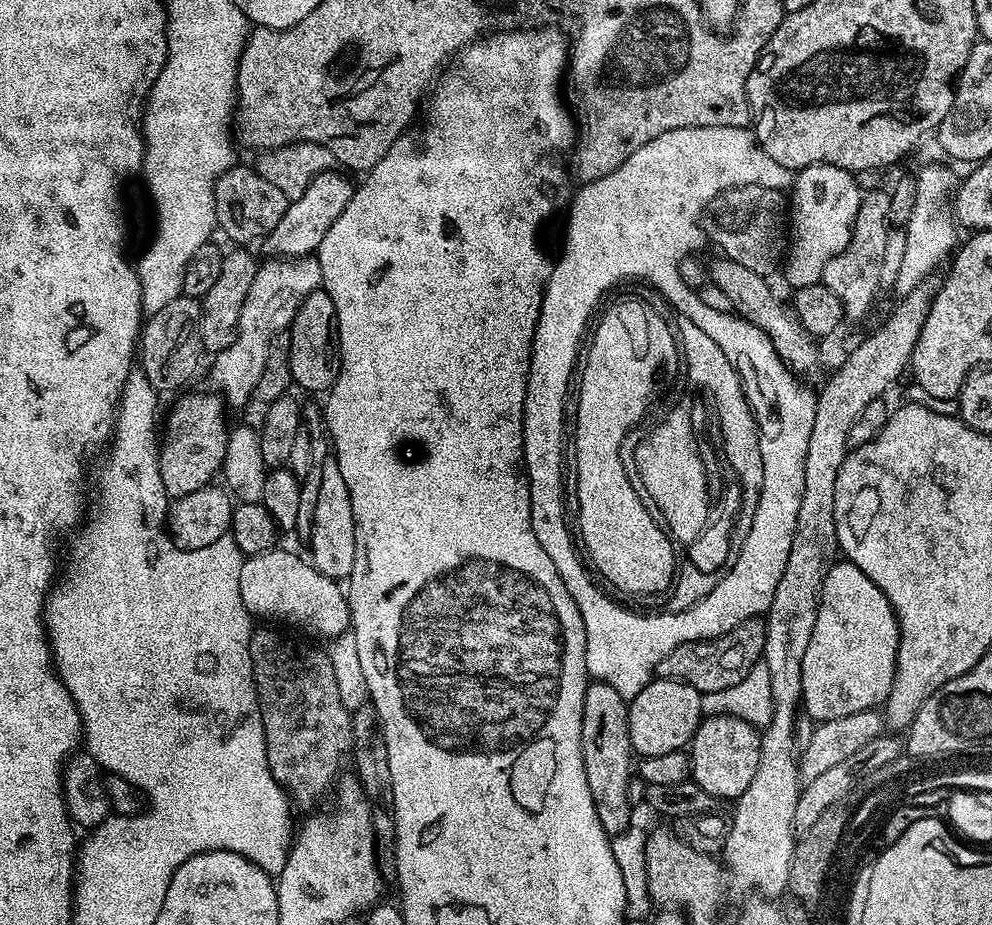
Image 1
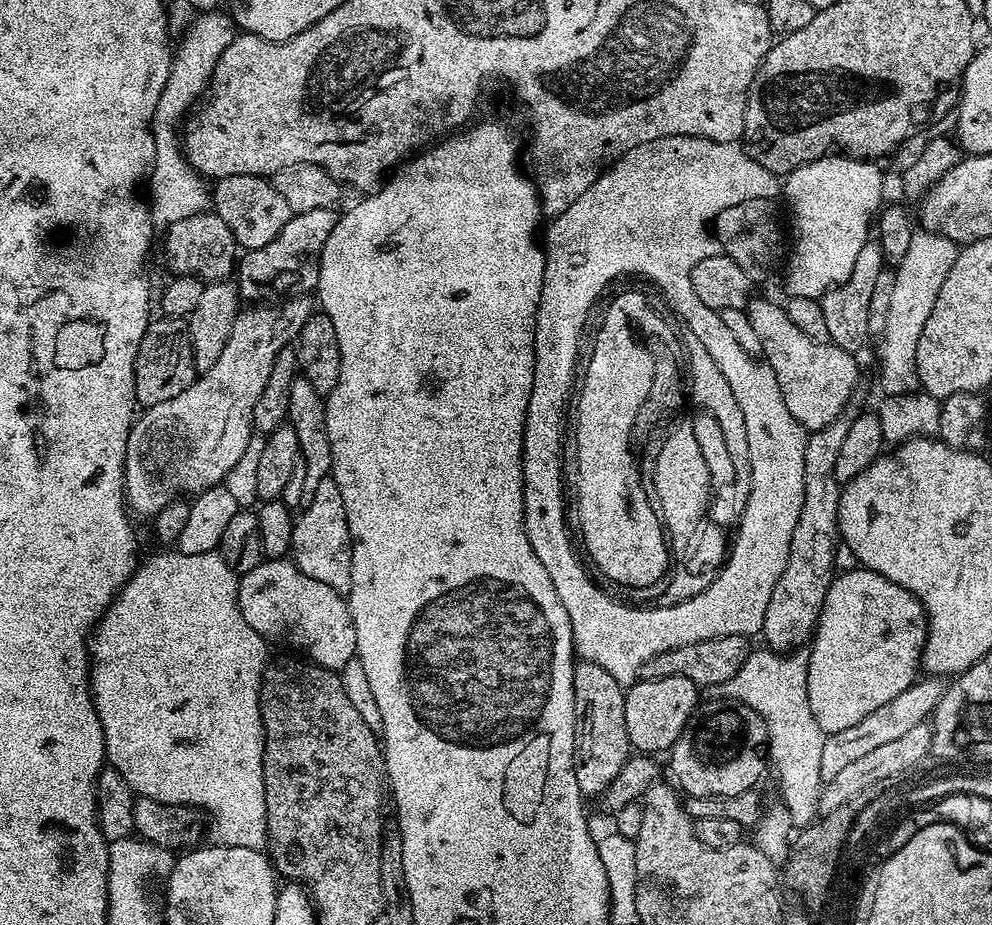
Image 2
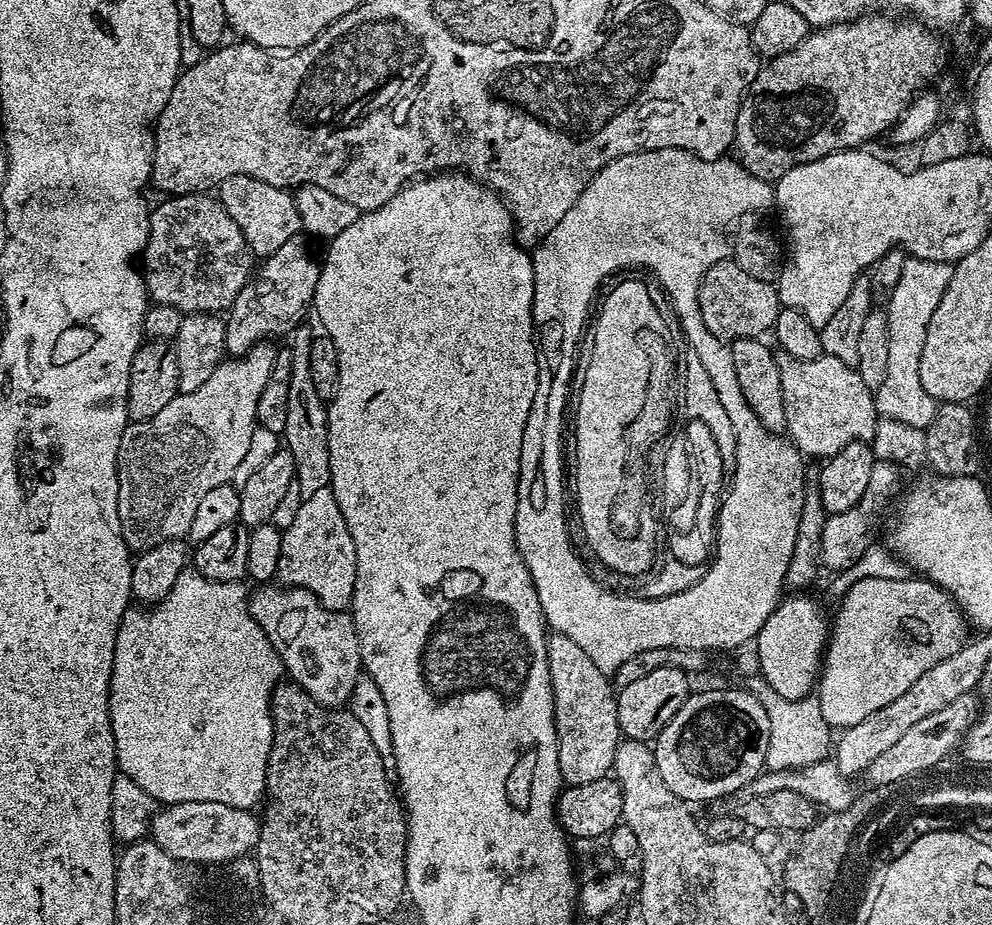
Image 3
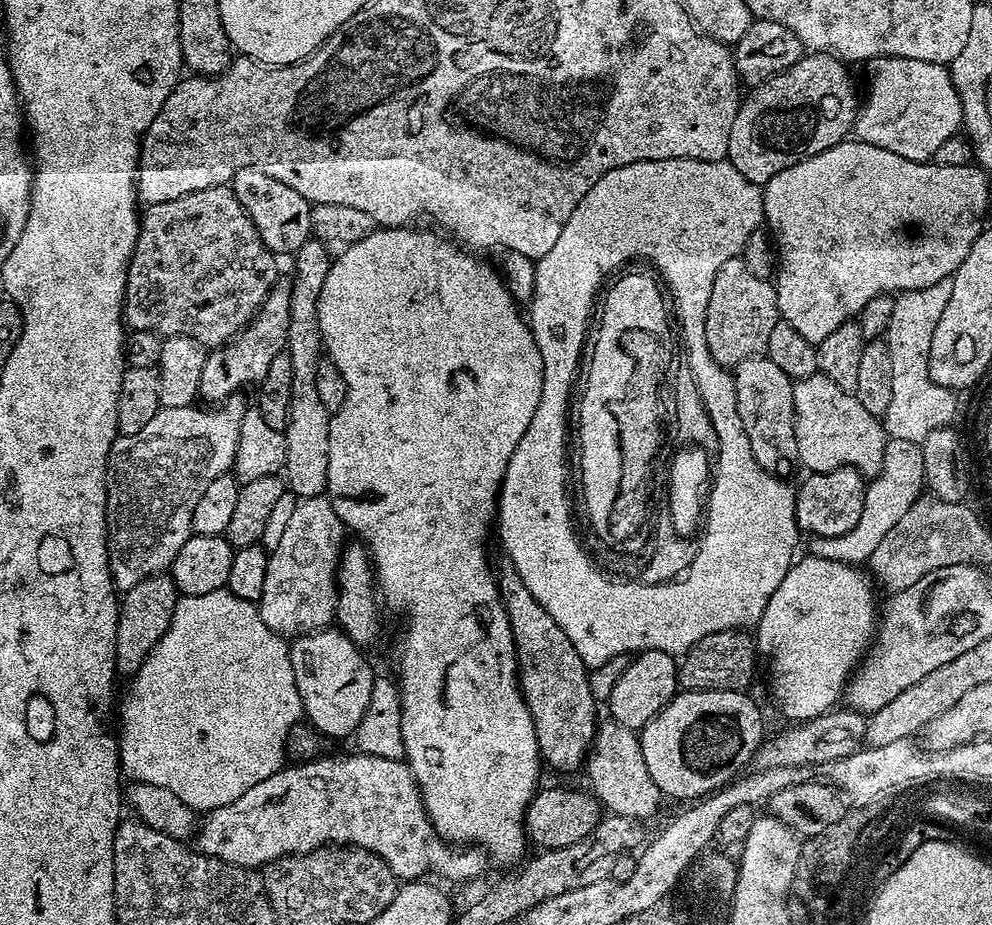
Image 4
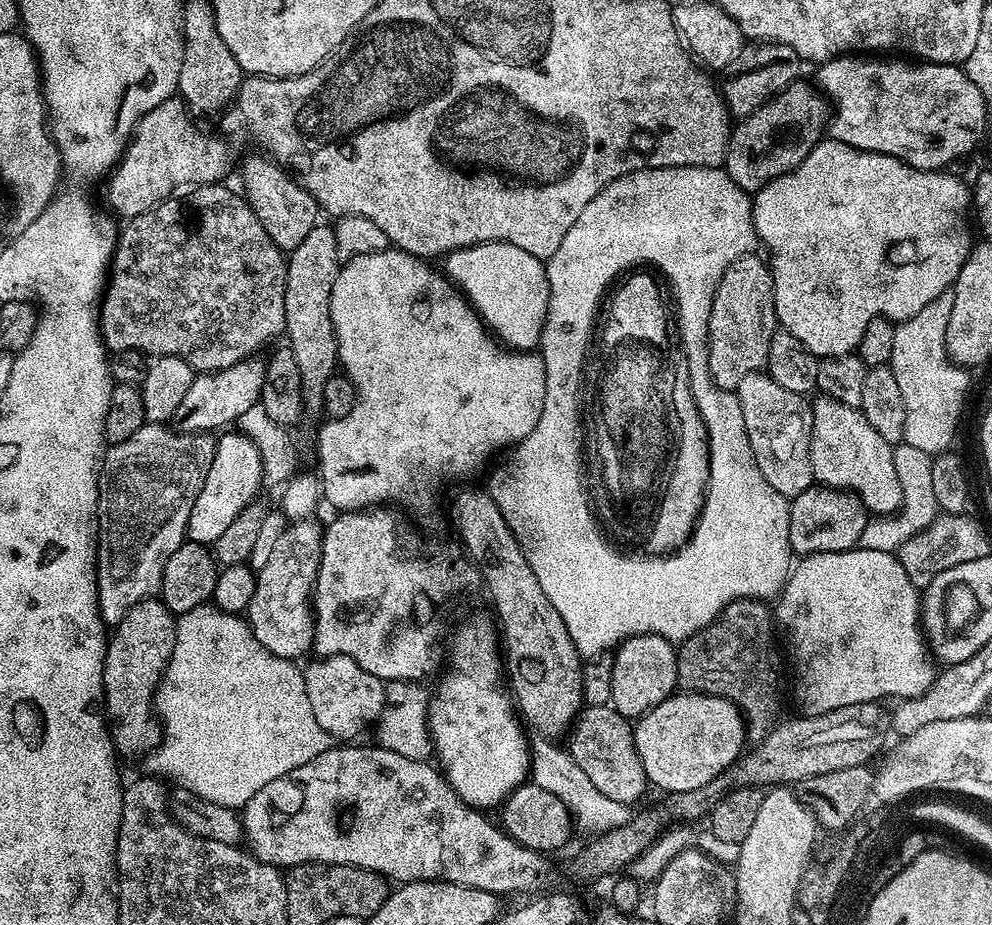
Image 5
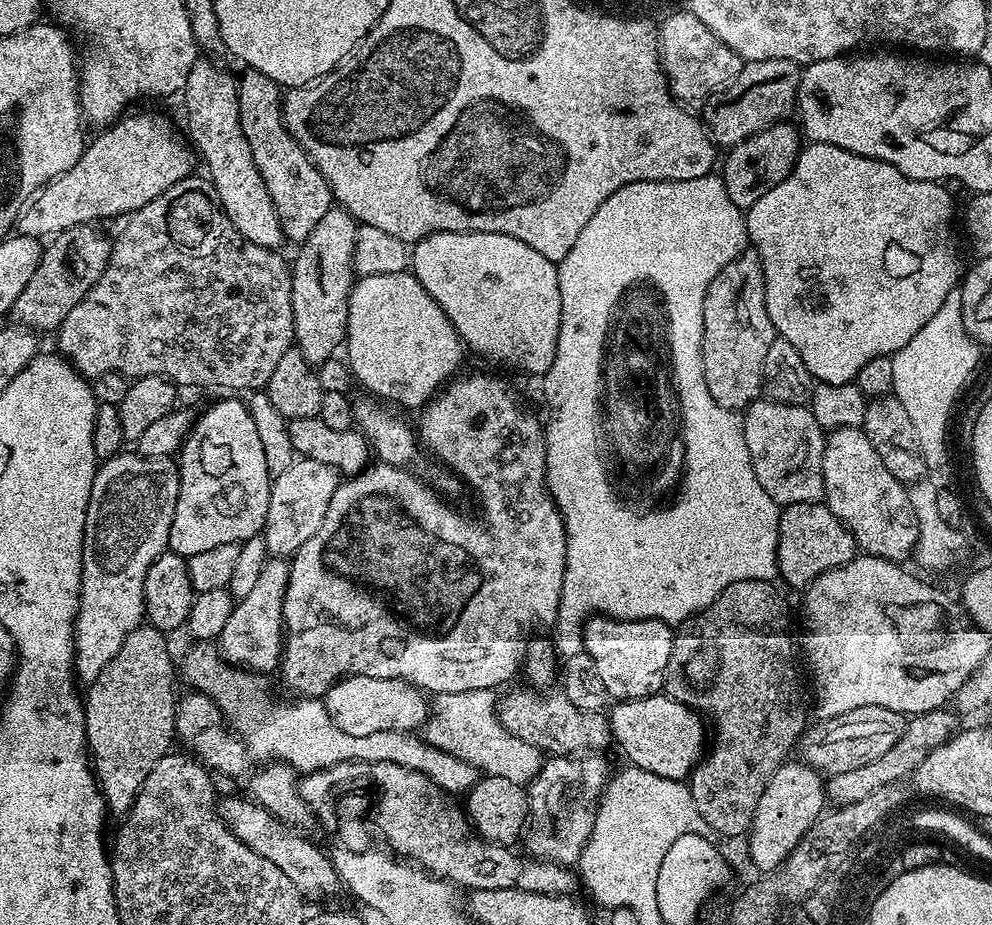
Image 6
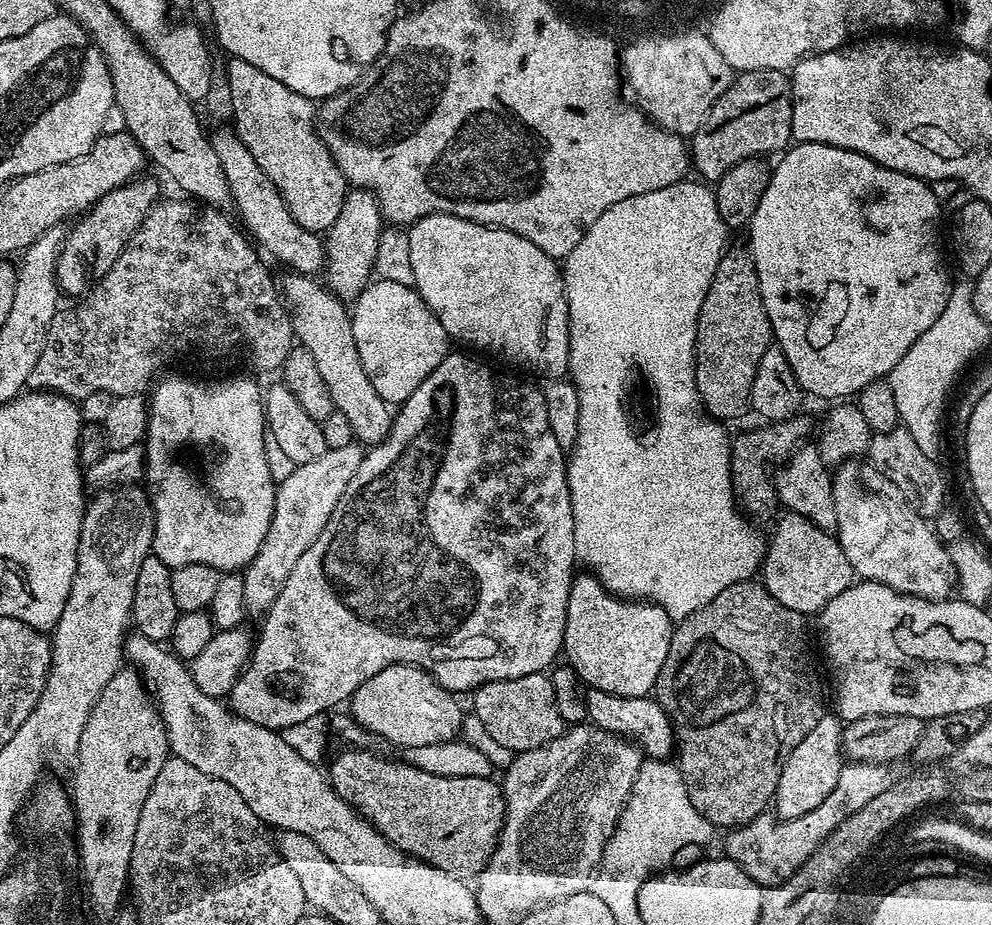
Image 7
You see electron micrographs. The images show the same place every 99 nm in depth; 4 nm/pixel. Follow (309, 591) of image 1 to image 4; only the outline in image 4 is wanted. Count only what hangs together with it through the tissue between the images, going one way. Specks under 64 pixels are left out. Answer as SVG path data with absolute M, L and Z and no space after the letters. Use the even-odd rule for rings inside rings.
M336 626L305 632L291 641L288 653L298 686L300 707L307 723L321 737L351 737L362 722L362 714L366 714L374 671L364 662L360 652L363 651Z

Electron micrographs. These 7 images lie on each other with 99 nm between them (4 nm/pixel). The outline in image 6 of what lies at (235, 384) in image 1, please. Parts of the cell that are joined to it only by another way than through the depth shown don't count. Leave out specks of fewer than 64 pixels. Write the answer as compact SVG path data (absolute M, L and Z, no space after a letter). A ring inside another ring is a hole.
M121 450L97 467L84 527L82 586L76 615L76 662L74 672L81 681L91 682L102 674L106 662L122 650L122 642L145 623L144 587L150 566L168 548L170 526L180 493L180 470L175 459L166 456L141 456L135 450Z

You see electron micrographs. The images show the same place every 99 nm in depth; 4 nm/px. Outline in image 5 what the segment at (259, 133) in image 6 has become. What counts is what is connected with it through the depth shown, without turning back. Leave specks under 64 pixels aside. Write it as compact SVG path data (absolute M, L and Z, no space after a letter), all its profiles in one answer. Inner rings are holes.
M256 154L260 156L248 156L244 160L244 165L240 168L240 176L244 179L244 189L242 195L252 208L252 213L258 218L258 222L262 222L262 230L266 230L266 234L270 234L272 241L280 247L280 251L290 254L298 246L302 246L302 241L306 238L306 234L310 234L310 230L314 230L318 223L318 205L313 196L311 196L305 188L300 185L300 181L292 175L286 168L281 168L271 156L267 154Z

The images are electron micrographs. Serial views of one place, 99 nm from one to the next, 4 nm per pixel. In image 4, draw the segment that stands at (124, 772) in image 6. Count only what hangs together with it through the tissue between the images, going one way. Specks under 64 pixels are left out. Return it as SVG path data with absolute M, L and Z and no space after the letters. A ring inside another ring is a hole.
M157 574L150 578L142 578L138 586L123 593L120 600L120 617L118 618L118 634L116 635L116 671L117 673L135 674L142 662L154 650L154 646L166 634L176 609L178 593L176 583L171 575Z

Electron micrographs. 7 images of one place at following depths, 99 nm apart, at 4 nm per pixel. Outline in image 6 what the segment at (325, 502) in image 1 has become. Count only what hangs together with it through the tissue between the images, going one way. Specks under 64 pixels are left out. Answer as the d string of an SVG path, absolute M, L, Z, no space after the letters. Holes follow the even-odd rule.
M272 558L265 564L258 583L246 594L246 598L235 601L226 626L218 637L218 647L233 665L257 674L268 674L279 665L284 654L284 595L288 585L290 564L284 558Z

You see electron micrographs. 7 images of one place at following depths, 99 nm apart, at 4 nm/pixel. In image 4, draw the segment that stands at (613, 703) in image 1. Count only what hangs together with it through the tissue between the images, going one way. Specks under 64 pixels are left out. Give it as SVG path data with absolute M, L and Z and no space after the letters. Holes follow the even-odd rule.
M507 562L501 564L501 568L498 568L500 598L504 601L504 608L508 611L508 617L512 623L520 690L524 693L524 700L532 715L536 741L540 747L543 763L547 767L549 764L550 767L557 768L560 772L572 772L579 764L581 767L587 761L598 727L598 719L596 720L598 703L594 694L591 693L589 669L584 667L578 650L574 650L574 646L570 642L570 638L566 638L562 626L558 626L558 622L554 622L554 618L550 618L548 611L536 601L534 594L530 594L530 590L526 590L515 566Z

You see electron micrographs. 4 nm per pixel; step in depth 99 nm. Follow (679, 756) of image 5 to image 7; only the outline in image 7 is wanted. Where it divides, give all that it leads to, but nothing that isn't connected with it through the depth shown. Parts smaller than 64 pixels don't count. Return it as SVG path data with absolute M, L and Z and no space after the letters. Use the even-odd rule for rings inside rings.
M588 688L583 693L587 719L595 728L613 732L637 745L645 757L654 760L667 760L673 755L676 734L672 731L672 723L662 710L662 706L651 695L619 696L606 690Z

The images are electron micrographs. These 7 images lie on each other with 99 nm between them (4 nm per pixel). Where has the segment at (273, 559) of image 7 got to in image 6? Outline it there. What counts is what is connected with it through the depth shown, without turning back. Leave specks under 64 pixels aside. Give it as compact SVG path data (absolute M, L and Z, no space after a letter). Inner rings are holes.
M307 458L293 459L289 468L274 477L262 533L269 557L291 557L307 540L314 538L314 530L318 530L322 518L326 518L326 506L330 506L330 498L334 498L337 483L336 469Z

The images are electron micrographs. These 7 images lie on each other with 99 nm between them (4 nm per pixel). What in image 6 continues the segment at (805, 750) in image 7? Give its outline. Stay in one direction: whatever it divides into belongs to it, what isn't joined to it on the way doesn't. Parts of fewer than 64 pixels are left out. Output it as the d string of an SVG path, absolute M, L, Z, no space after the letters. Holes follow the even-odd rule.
M785 762L783 766L776 771L774 778L770 778L766 791L762 794L762 799L758 801L758 810L754 814L754 822L750 831L747 833L748 852L752 855L752 860L761 869L761 873L768 874L773 870L780 868L788 859L798 842L814 826L814 822L819 820L826 808L826 780L821 773L809 764L803 762Z

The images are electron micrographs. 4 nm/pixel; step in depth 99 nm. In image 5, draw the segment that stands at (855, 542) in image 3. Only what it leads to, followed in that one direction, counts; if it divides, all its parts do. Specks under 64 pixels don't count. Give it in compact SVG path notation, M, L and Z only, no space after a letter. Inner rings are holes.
M900 442L893 447L892 458L900 486L901 507L897 516L876 516L869 519L859 542L861 548L895 553L900 545L903 545L914 533L926 529L939 515L940 509L932 489L931 453Z

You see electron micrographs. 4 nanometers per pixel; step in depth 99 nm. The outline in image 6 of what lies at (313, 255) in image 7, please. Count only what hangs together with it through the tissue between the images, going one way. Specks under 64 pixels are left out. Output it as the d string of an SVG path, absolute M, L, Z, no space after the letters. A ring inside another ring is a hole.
M207 58L197 59L190 70L182 89L184 108L188 111L188 136L192 139L191 147L204 159L208 167L207 179L216 187L216 199L220 201L222 210L230 222L242 234L244 240L254 242L258 246L279 249L286 237L278 222L278 214L274 210L274 202L270 202L270 192L266 190L266 182L262 182L262 174L258 174L258 166L254 166L254 154L250 154L250 142L246 142L246 134L240 129L240 107L238 106L238 80L235 75L224 69L219 63Z

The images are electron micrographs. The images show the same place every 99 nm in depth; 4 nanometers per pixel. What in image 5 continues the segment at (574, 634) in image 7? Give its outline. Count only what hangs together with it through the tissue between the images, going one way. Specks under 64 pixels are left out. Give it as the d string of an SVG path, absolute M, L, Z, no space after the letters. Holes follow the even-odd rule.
M654 634L631 636L615 649L610 704L619 716L639 718L677 691L676 653L673 641Z

